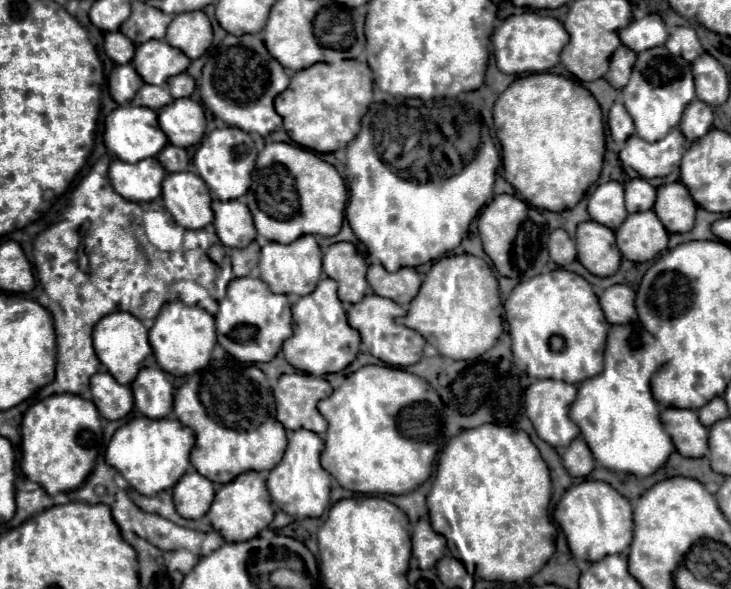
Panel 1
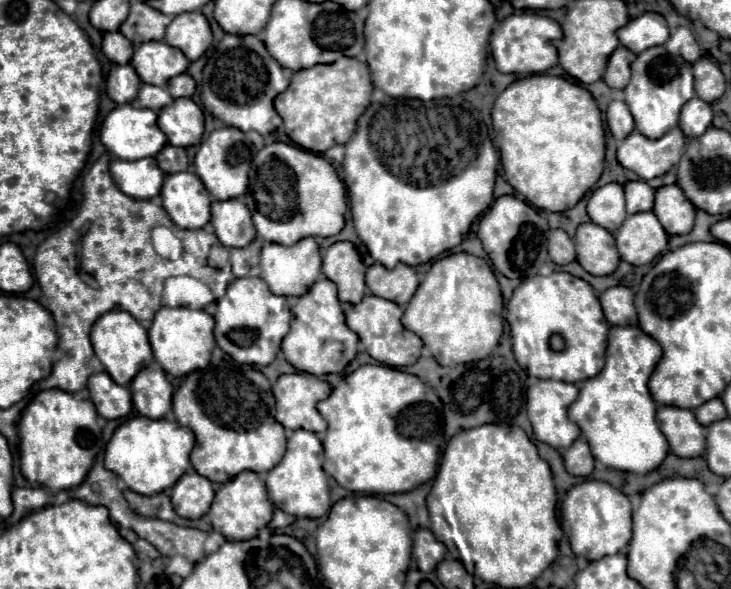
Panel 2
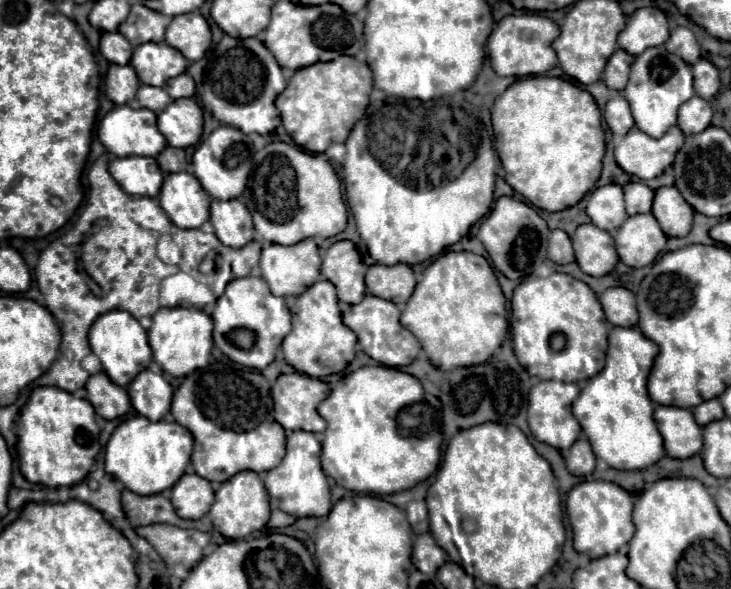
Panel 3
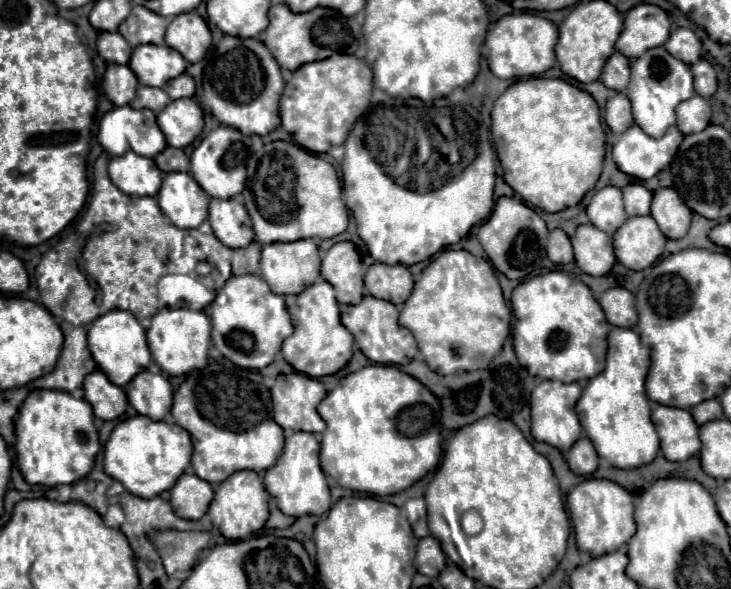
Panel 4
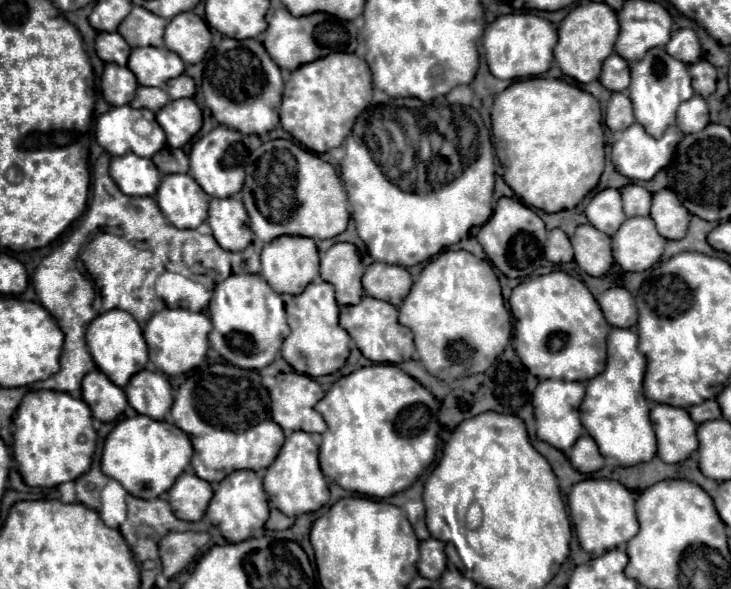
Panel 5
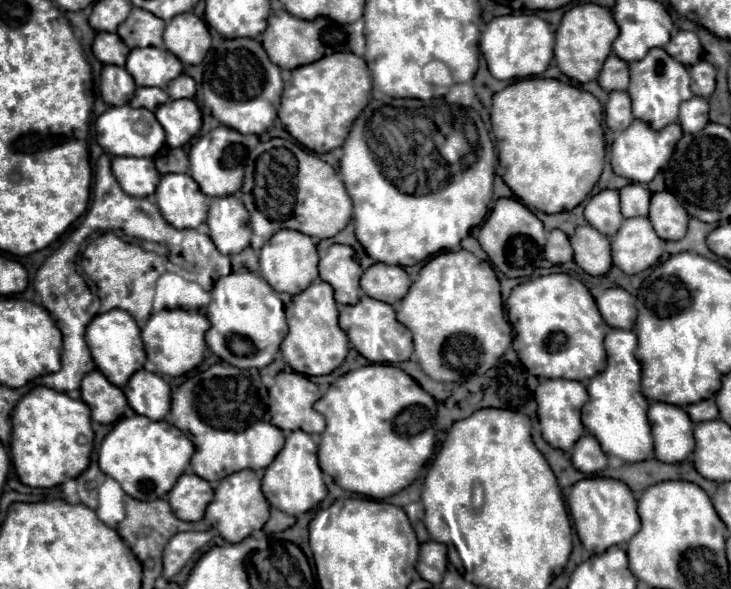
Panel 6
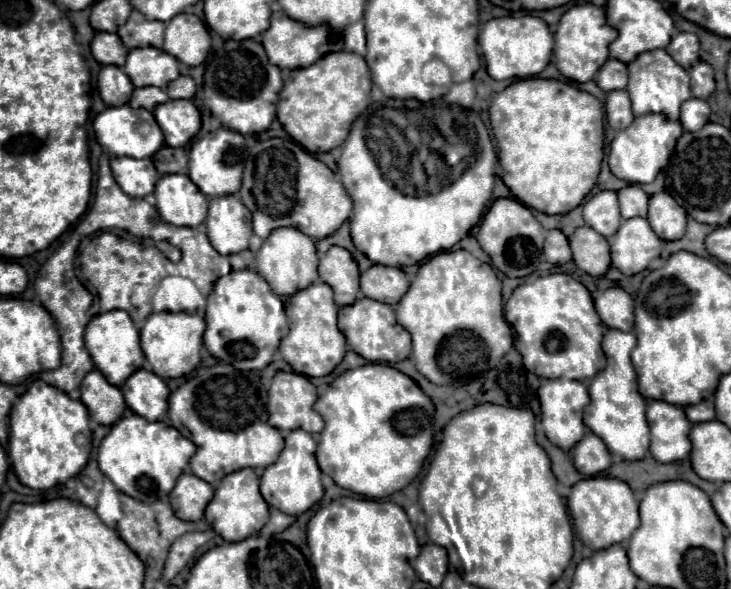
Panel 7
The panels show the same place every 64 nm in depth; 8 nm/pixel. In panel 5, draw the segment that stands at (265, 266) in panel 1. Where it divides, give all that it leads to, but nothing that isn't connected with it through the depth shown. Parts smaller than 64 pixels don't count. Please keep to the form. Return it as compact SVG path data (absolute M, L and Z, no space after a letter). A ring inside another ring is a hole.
M278 236L262 248L262 272L260 276L278 294L300 294L310 282L318 278L318 248L312 238L306 236Z

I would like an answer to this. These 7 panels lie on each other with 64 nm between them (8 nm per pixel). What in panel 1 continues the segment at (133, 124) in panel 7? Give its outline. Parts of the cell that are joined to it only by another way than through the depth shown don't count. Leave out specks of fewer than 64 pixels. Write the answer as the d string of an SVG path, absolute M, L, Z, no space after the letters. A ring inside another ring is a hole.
M126 104L126 106L118 106L116 110L112 110L108 114L106 124L104 124L104 144L120 160L136 162L136 160L156 156L168 144L168 138L164 136L164 132L158 126L156 112L152 112L150 108L140 108L140 106Z

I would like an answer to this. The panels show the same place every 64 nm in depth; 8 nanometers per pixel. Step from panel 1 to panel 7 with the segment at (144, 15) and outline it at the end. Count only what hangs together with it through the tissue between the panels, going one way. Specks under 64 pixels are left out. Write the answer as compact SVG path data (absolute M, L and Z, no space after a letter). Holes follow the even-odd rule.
M134 10L124 26L118 28L118 36L122 38L128 50L140 46L154 46L162 48L166 24L160 20L146 20L138 10Z

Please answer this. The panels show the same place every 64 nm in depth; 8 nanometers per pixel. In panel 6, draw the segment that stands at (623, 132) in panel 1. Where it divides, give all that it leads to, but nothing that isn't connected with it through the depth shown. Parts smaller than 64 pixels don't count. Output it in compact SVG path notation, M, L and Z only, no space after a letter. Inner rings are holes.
M610 92L606 104L606 124L610 130L624 130L632 124L634 116L630 110L630 96L628 92Z

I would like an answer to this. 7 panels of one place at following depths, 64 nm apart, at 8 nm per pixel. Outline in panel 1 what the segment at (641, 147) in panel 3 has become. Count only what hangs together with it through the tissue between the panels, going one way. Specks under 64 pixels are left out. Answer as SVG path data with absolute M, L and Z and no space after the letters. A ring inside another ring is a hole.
M672 128L672 132L658 142L646 142L640 136L630 136L620 150L620 160L624 166L634 168L642 178L650 180L656 176L668 176L678 168L684 150L684 134L678 128Z

